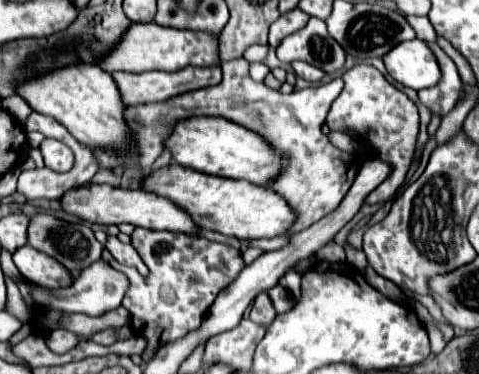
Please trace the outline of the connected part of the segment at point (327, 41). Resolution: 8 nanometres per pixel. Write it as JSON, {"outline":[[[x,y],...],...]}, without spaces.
{"outline":[[[310,19],[308,25],[292,35],[288,35],[282,45],[276,49],[276,55],[282,63],[304,61],[324,73],[336,73],[344,67],[346,53],[326,31],[322,19]]]}

